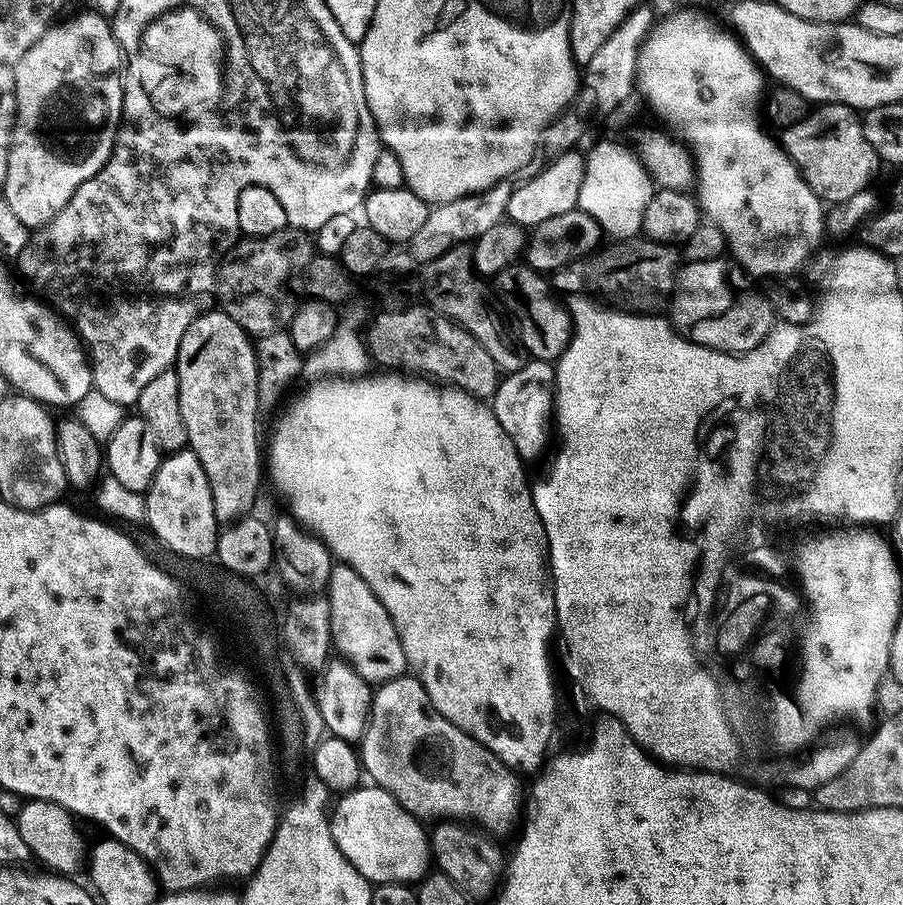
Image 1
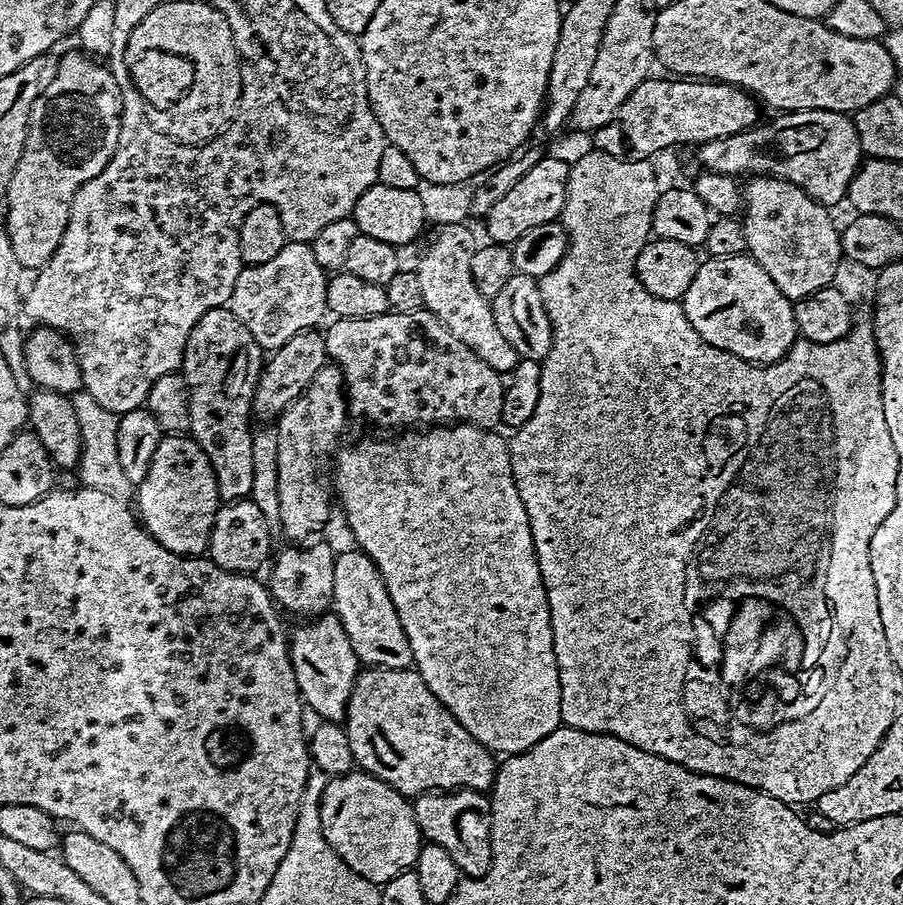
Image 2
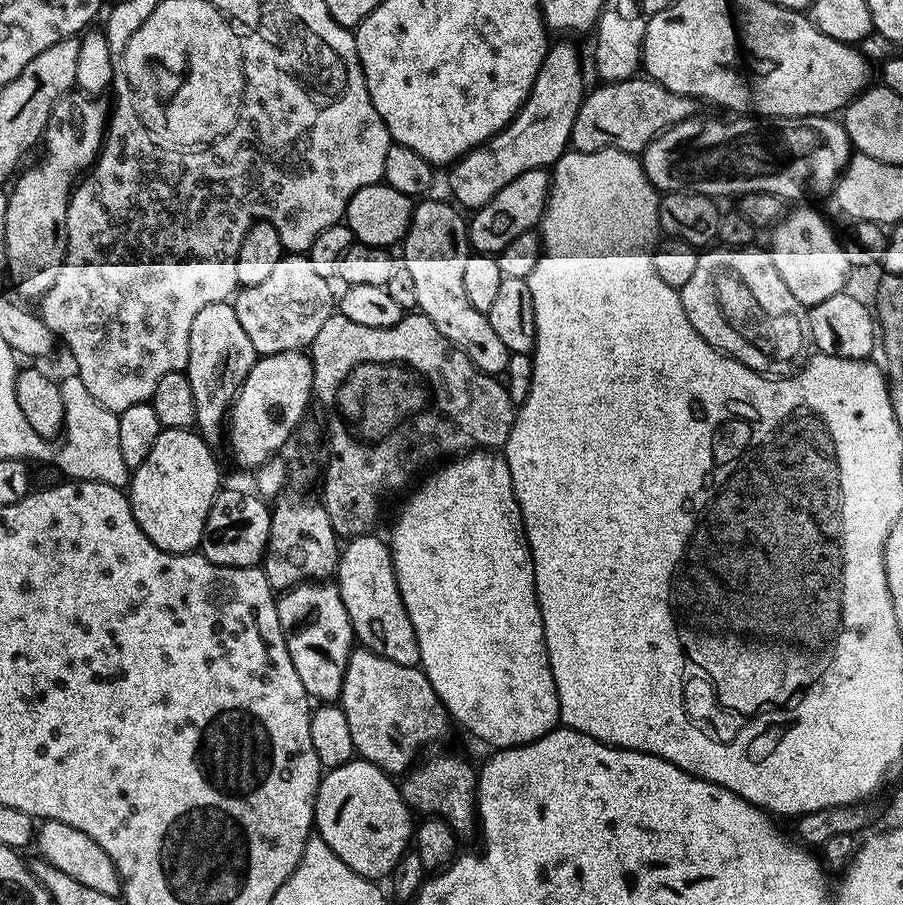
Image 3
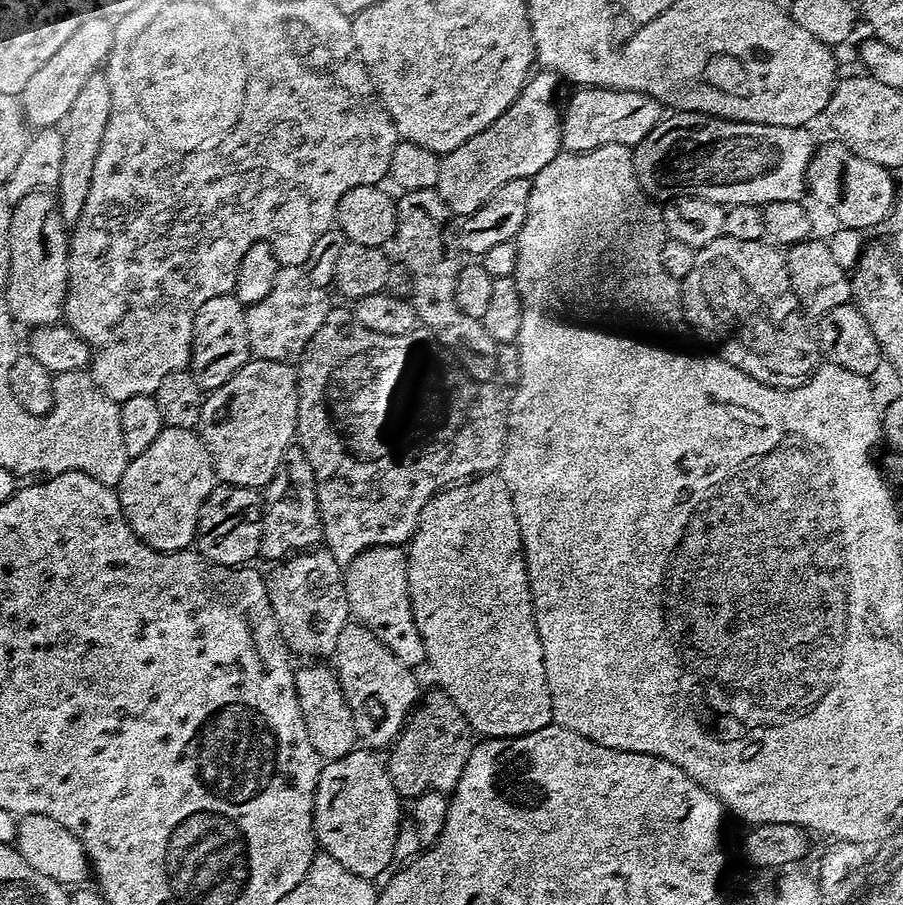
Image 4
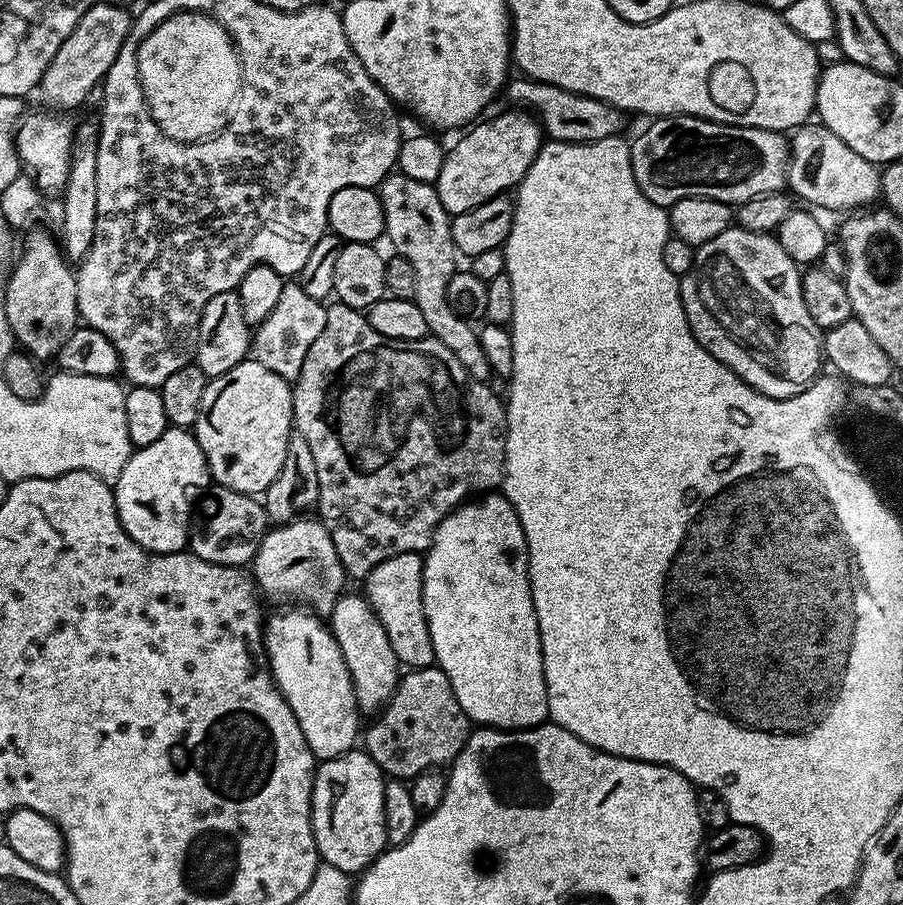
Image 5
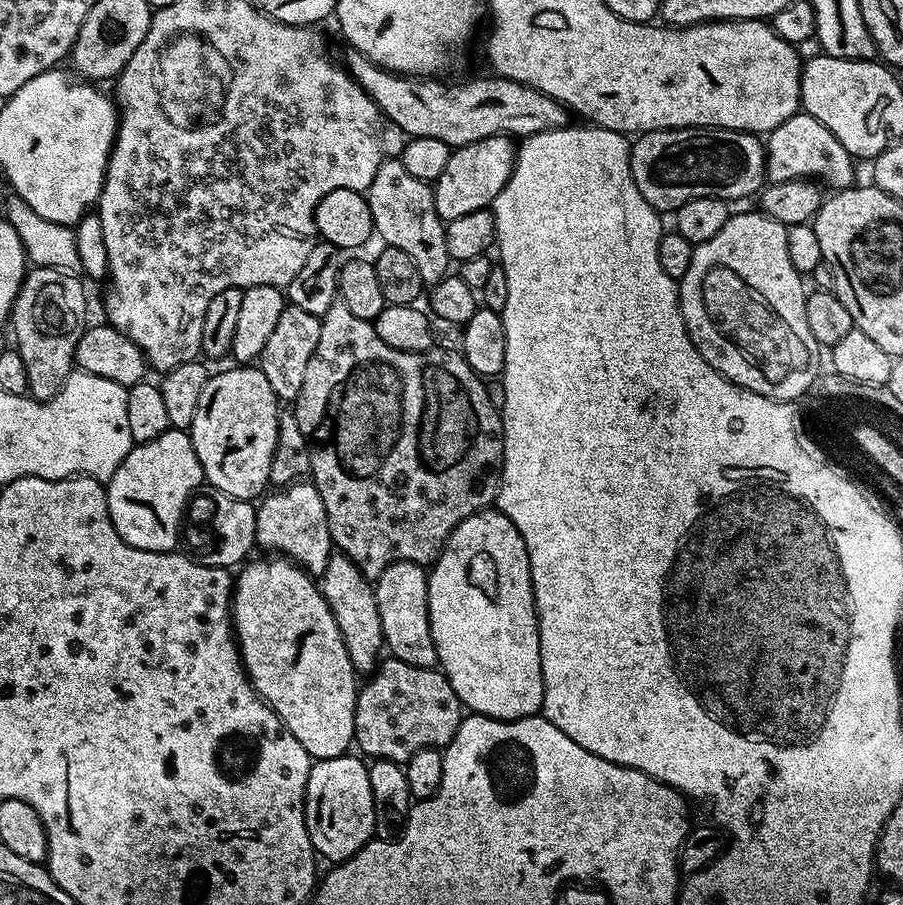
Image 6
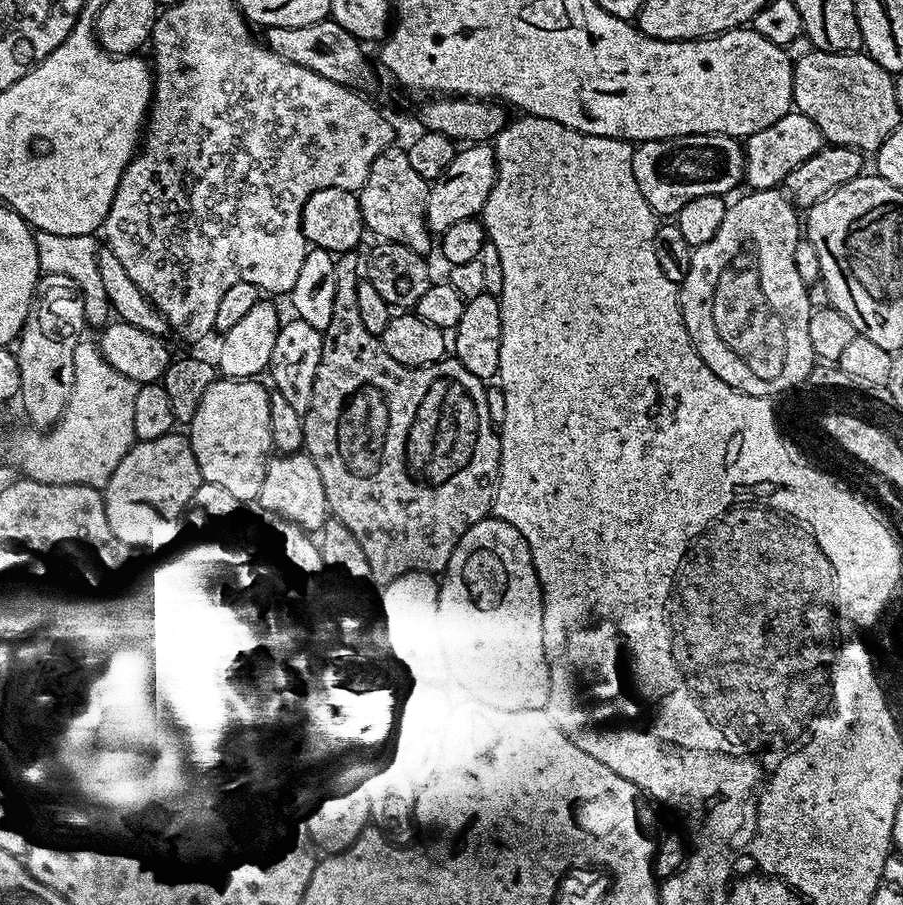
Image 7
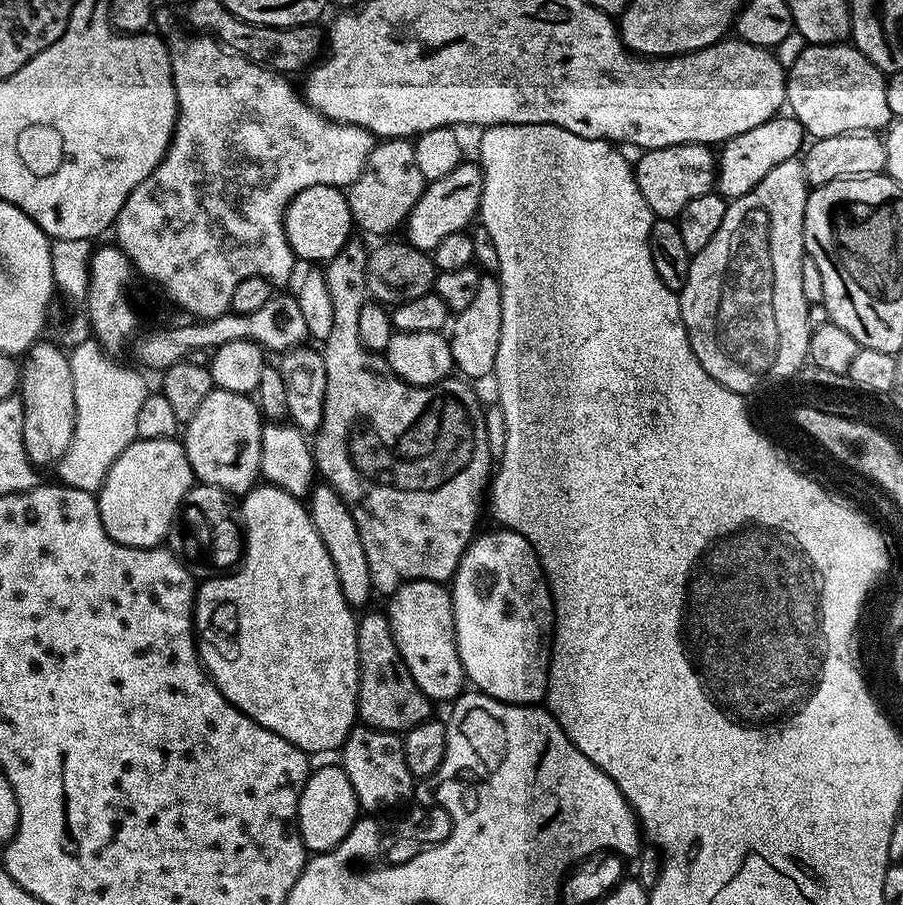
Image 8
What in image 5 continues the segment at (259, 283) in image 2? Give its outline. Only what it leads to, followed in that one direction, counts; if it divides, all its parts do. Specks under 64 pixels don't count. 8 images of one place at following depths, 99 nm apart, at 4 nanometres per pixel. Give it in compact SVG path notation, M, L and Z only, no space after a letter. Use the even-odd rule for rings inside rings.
M299 282L285 283L277 305L270 312L270 318L255 325L250 336L251 359L262 362L266 370L274 370L283 380L294 382L302 370L302 362L309 352L310 346L318 334L322 334L322 326L326 326L327 307L321 301L310 298Z

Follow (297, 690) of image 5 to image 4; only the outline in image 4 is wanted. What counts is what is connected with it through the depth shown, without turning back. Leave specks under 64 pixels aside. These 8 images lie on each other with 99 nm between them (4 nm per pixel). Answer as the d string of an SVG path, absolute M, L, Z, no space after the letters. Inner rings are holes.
M308 662L305 668L297 667L296 689L298 702L302 706L302 714L306 718L306 730L310 730L310 742L314 742L314 750L318 750L321 761L337 760L354 751L358 737L354 730L354 718L350 714L350 706L342 694L342 686L335 671L324 662Z

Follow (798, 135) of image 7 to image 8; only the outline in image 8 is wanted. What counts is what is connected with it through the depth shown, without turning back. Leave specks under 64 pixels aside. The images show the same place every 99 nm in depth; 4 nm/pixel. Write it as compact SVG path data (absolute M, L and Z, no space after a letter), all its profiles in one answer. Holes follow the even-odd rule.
M777 114L762 122L762 126L754 126L754 130L746 130L746 134L738 134L724 141L718 152L715 187L729 201L736 200L742 194L754 190L754 186L758 186L758 182L762 182L762 178L774 170L774 166L782 166L782 162L797 159L805 144L806 133L796 117Z

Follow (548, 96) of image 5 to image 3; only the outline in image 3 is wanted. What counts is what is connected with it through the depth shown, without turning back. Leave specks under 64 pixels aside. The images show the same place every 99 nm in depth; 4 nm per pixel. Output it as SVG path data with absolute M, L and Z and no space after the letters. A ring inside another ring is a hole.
M633 78L630 80L614 80L601 83L601 88L596 88L585 95L582 106L578 110L578 118L574 118L571 147L578 152L597 152L603 148L617 148L623 152L633 154L643 153L644 148L660 135L666 128L673 124L689 119L693 115L694 101L690 96L679 96L666 90L657 80L651 78Z

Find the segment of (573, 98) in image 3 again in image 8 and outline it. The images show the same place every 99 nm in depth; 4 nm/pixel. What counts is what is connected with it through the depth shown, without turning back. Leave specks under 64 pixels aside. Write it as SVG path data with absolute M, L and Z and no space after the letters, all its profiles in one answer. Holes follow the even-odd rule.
M462 162L454 170L450 170L446 178L433 180L425 187L422 198L418 198L414 210L410 210L406 221L407 243L413 244L418 250L431 253L432 249L438 246L438 242L442 242L442 238L465 231L477 219L484 175L480 172L479 163L468 163Z

